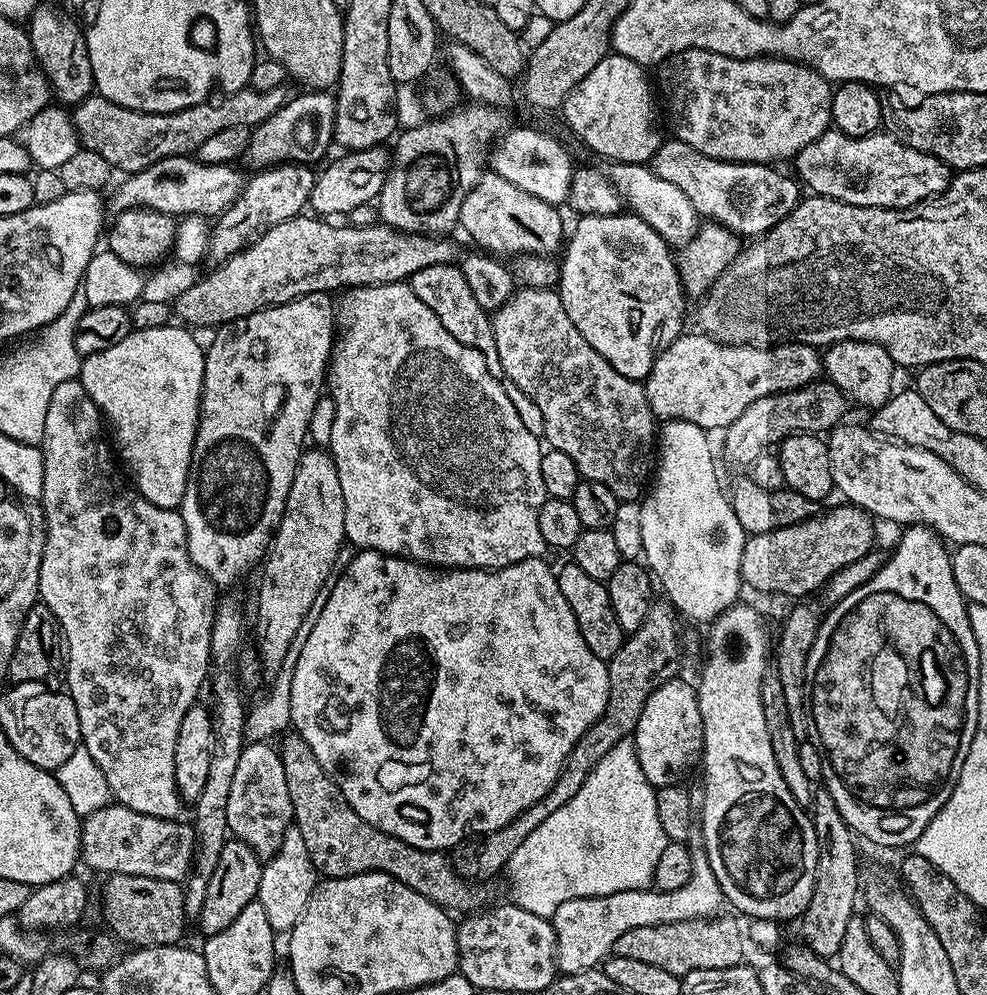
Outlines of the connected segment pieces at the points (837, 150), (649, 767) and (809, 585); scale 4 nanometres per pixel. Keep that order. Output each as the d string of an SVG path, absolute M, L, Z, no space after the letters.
M829 128L797 153L794 164L799 183L809 193L848 205L882 209L906 209L923 204L944 193L952 177L952 170L940 159L914 150L882 130L854 138Z
M683 678L667 680L650 698L646 698L646 706L638 718L638 726L634 733L634 743L638 762L642 774L647 778L653 788L665 788L668 784L677 783L680 775L691 766L692 763L701 759L704 751L704 735L702 734L702 714L698 710L698 698L696 697L695 687L687 684Z
M840 502L837 508L832 508L829 512L821 514L813 514L809 520L803 520L798 522L794 526L786 526L785 528L779 528L773 532L758 532L747 537L745 542L745 548L742 550L742 562L741 562L741 578L745 585L752 588L757 588L760 592L777 592L780 596L800 596L796 598L808 598L815 588L823 589L827 585L828 581L832 579L832 575L838 570L842 570L846 566L850 566L850 562L858 562L858 558L862 558L866 553L873 551L874 545L872 544L876 540L876 528L873 517L869 516L867 512L862 511L854 504L847 502Z

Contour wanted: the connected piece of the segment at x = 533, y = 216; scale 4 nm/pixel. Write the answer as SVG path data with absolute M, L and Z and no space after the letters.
M488 170L470 190L470 194L466 194L460 211L459 227L464 228L477 249L497 258L552 256L566 240L566 228L564 232L560 211L557 205L542 202L542 198L526 194L526 190L518 190L514 182L506 182L506 178Z

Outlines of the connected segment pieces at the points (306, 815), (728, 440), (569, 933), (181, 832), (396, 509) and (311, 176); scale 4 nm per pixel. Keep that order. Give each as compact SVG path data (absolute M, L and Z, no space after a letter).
M288 734L280 742L278 751L282 770L286 770L286 790L290 790L294 826L302 834L306 850L310 850L310 862L314 862L321 877L346 878L367 872L390 874L390 878L398 878L398 882L410 886L410 890L418 890L422 898L430 898L432 904L459 914L471 914L489 903L485 885L461 875L457 865L455 868L443 851L431 852L410 846L402 842L402 838L394 838L360 817L358 810L346 802L339 783L328 777L329 769L314 758L314 750L310 750L306 738Z
M817 382L795 388L789 392L770 394L766 398L758 398L758 402L750 402L729 428L723 429L724 456L732 464L750 466L759 456L765 455L768 448L779 445L787 436L798 432L824 434L836 427L845 419L850 409L850 401L842 390L833 384Z
M702 846L693 847L690 882L678 890L626 890L562 902L562 906L558 906L550 917L556 939L556 967L566 976L591 972L611 953L614 942L618 942L626 930L638 930L638 926L662 926L670 922L707 920L710 916L721 915L723 908L720 907L725 907L725 904L718 878L714 878L714 870L710 870L706 850Z
M110 802L102 810L83 817L80 826L80 860L103 874L134 874L146 878L183 881L192 868L196 853L196 830L179 819L162 820L138 814L121 804Z
M411 283L364 284L361 288L347 289L340 298L341 300L338 300L334 308L334 320L338 325L338 335L334 340L326 373L326 388L327 391L332 391L332 425L328 428L326 448L327 451L332 453L334 466L338 470L338 482L342 486L342 502L346 506L344 534L347 543L349 545L357 544L355 547L360 550L387 552L389 556L407 556L409 560L431 566L437 570L449 568L487 568L491 570L517 564L526 558L543 557L544 552L546 552L546 545L542 538L542 530L538 530L538 510L542 510L542 506L545 500L549 499L549 495L546 486L542 486L542 444L534 434L530 434L530 430L526 430L526 426L522 426L522 418L518 418L518 410L514 410L514 402L510 402L510 398L506 398L505 385L494 374L490 374L490 370L486 366L486 358L482 358L482 354L478 354L478 350L458 342L458 338L454 338L454 334L450 334L450 330L446 330L446 326L442 326L442 322L438 322L438 314L434 314L434 310L430 310L430 306L426 306L426 302L422 302L422 298L418 298L418 294L414 294Z
M278 164L275 168L256 170L245 179L242 194L224 211L215 217L208 238L207 259L212 262L229 260L242 249L249 248L266 230L274 230L282 222L301 215L309 207L317 173L309 165Z

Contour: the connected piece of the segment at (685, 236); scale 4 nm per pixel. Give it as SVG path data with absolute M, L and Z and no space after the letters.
M618 160L607 169L607 174L608 179L616 185L627 211L631 215L642 218L642 222L646 222L646 226L653 228L673 249L683 248L686 242L690 242L690 238L694 238L702 218L694 210L694 202L690 202L690 198L686 198L686 194L682 194L678 186L658 178L658 174L654 174L648 164Z

